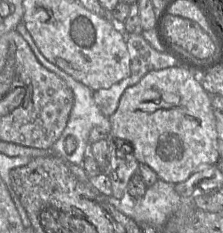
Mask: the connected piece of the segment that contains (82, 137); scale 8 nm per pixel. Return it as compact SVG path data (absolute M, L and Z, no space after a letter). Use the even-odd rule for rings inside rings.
M20 23L16 30L20 35L23 37L23 39L29 44L31 49L33 50L34 54L36 55L36 58L39 60L39 62L49 71L55 73L58 77L60 77L65 83L69 86L69 88L72 90L74 94L74 104L72 107L72 110L70 112L70 116L67 122L67 125L62 132L59 139L52 145L50 150L58 157L62 158L63 160L67 160L71 164L79 165L81 166L83 163L84 158L90 152L90 143L89 143L89 135L94 127L102 127L104 131L107 134L110 134L111 132L111 123L109 121L109 117L106 117L97 104L95 103L93 93L94 91L91 90L88 86L80 83L79 81L75 80L73 77L71 77L69 74L64 72L62 69L60 69L55 64L51 63L39 50L37 47L35 41L33 40L32 36L28 32L26 25ZM68 137L73 137L76 141L76 149L72 153L67 153L65 150L65 141Z

